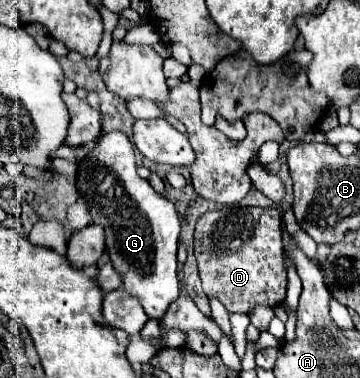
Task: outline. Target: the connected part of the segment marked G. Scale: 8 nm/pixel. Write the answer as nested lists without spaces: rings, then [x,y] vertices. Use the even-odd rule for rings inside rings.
[[[111,131],[111,133],[107,133],[107,135],[101,135],[97,141],[93,141],[93,143],[89,143],[89,145],[83,145],[83,147],[79,147],[77,149],[77,157],[79,157],[79,171],[77,171],[77,187],[79,187],[79,195],[87,201],[87,205],[89,205],[89,211],[91,211],[91,221],[93,223],[97,223],[97,225],[101,225],[103,229],[105,229],[105,239],[107,239],[107,251],[109,251],[109,255],[111,255],[111,263],[113,263],[113,267],[123,275],[123,287],[125,287],[125,291],[129,291],[131,295],[135,295],[141,303],[143,303],[143,309],[145,309],[145,313],[151,317],[151,319],[161,319],[163,315],[165,315],[165,311],[167,311],[167,307],[179,297],[179,279],[177,279],[177,239],[179,239],[179,215],[177,215],[177,211],[175,211],[175,205],[169,201],[169,199],[165,199],[163,195],[159,195],[151,185],[149,185],[149,181],[147,179],[141,179],[139,175],[137,175],[137,165],[135,165],[135,153],[133,153],[133,143],[129,141],[129,137],[125,135],[125,133],[121,133],[121,131]]]

